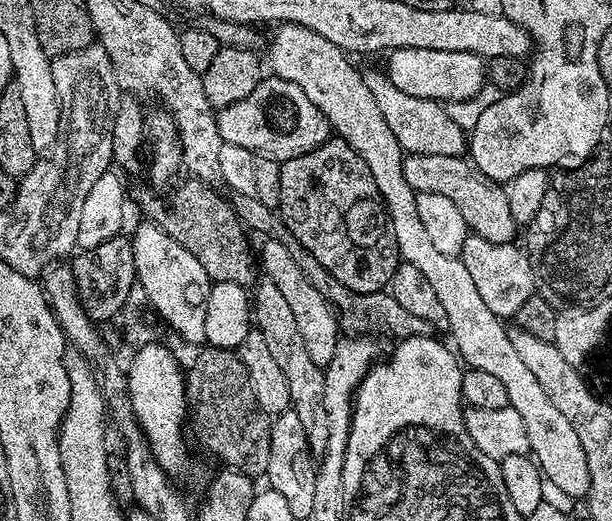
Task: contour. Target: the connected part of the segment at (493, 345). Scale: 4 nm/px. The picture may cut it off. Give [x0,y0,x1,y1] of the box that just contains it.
[268,22,590,500]

